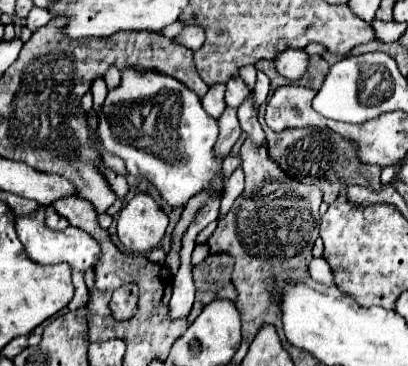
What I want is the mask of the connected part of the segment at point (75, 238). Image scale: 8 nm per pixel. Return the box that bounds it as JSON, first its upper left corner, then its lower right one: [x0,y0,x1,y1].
[16,208,100,310]

